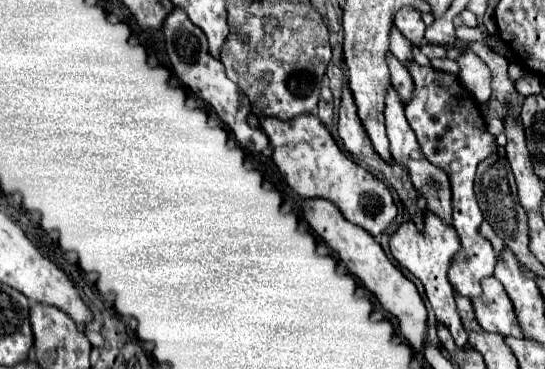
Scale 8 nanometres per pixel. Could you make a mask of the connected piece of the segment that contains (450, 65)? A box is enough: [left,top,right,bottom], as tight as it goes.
[431,58,459,74]

